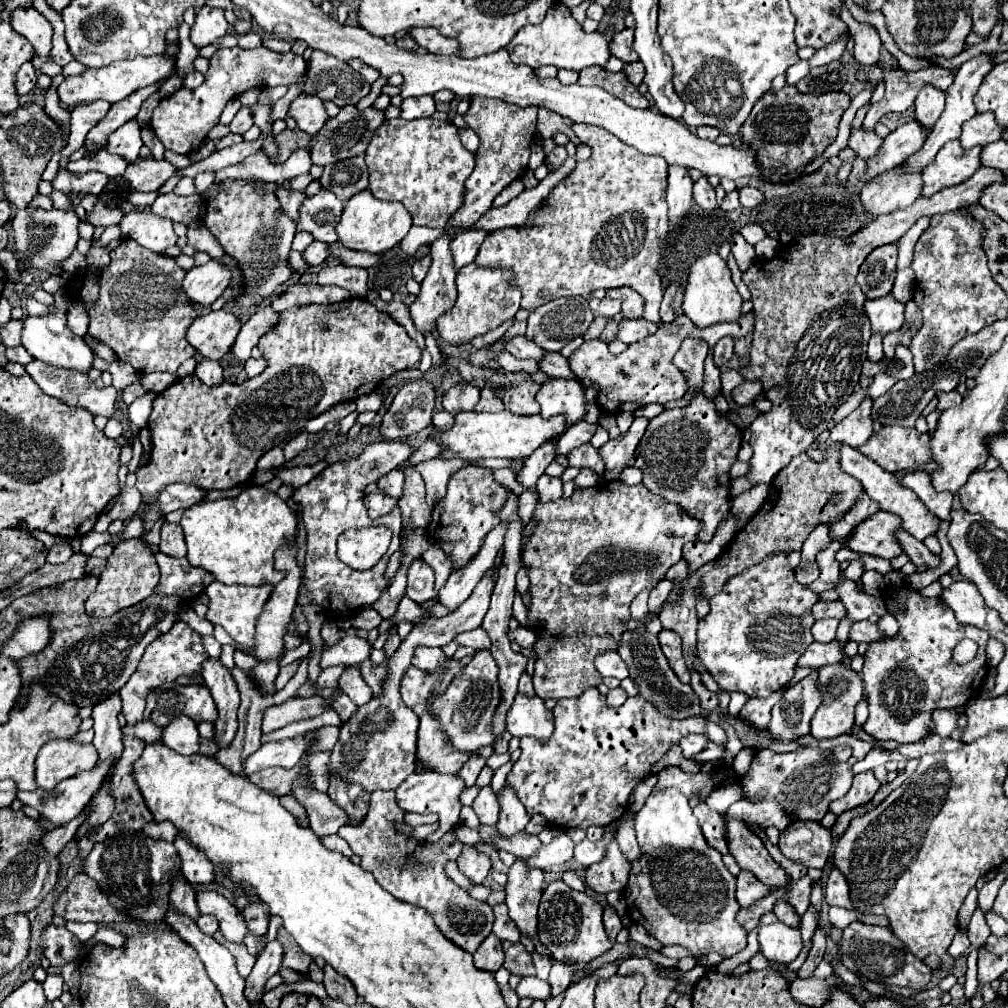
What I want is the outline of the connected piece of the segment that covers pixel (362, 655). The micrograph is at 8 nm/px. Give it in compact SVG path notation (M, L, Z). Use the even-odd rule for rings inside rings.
M343 636L337 644L327 646L321 652L321 668L329 668L329 666L357 666L363 660L367 660L371 654L371 644L363 638L357 636Z

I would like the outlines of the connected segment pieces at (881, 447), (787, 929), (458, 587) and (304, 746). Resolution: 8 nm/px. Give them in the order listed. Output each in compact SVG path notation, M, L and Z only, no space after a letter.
M883 426L879 432L873 432L873 436L863 446L859 446L859 452L879 464L883 470L899 472L929 462L929 434L919 434L915 428Z
M783 922L761 924L759 926L759 944L761 944L761 952L765 954L765 958L779 962L779 964L793 962L803 948L799 928L787 926Z
M503 524L495 526L489 532L477 558L473 558L471 564L467 564L465 568L453 572L447 580L447 584L439 590L439 604L443 604L445 608L449 608L453 612L469 598L477 580L481 580L481 576L487 572L487 568L493 566L493 556L497 556L497 548L501 548L501 544L503 544L503 534L505 534Z
M299 734L295 738L263 744L257 752L253 752L253 756L249 756L249 760L245 760L245 774L249 776L253 772L273 768L273 766L279 766L285 770L295 768L295 764L301 760L301 756L309 750L311 738L315 738L315 736Z

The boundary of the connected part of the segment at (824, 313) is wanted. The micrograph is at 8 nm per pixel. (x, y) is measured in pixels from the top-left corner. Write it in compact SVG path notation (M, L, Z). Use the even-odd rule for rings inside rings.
M981 166L969 180L945 188L931 198L919 196L911 206L903 210L895 210L887 216L879 216L859 232L851 236L821 236L821 234L807 234L795 238L789 246L779 246L771 260L755 260L749 270L743 272L741 280L747 284L749 292L753 294L753 312L755 312L755 332L749 350L749 362L741 366L741 358L733 354L733 358L721 366L721 370L737 370L745 380L759 380L763 384L765 398L773 404L769 412L759 414L759 418L751 424L751 448L753 458L749 460L751 472L747 478L753 484L771 484L773 476L789 464L793 456L805 452L813 440L827 430L827 424L833 420L835 410L851 396L855 384L859 384L861 366L867 360L867 340L871 338L871 324L865 316L863 304L865 294L855 282L859 264L869 256L871 250L885 244L895 244L921 216L935 216L959 210L963 204L973 204L979 200L981 188L995 184L997 180L1005 180L1001 172L995 168Z

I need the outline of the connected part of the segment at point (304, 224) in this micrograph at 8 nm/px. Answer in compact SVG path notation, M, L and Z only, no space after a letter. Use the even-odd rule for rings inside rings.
M323 188L313 198L303 200L297 218L297 230L305 230L315 240L331 244L337 240L335 226L341 218L341 212L343 212L343 202L337 200L333 192Z

